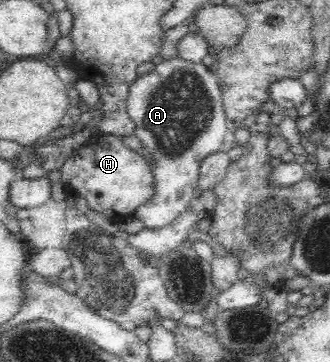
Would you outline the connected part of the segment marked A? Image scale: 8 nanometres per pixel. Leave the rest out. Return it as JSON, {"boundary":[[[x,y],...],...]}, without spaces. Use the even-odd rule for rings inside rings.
{"boundary":[[[177,56],[175,59],[163,60],[151,73],[139,76],[130,87],[126,111],[135,125],[134,136],[137,137],[146,155],[143,156],[153,173],[153,195],[139,205],[134,217],[141,220],[145,229],[157,231],[171,225],[193,201],[193,191],[199,187],[199,175],[203,159],[219,152],[225,142],[227,115],[223,106],[222,92],[213,72],[201,63],[193,63]]]}

